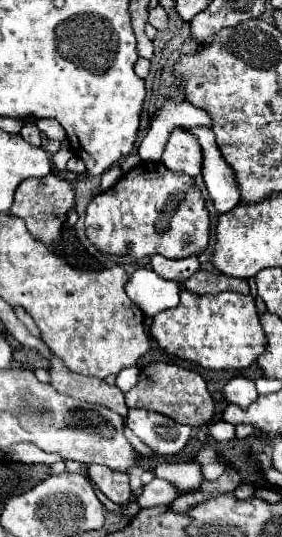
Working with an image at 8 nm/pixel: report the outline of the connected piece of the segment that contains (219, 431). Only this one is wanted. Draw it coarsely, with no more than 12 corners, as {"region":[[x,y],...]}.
{"region":[[214,421],[204,431],[214,441],[234,439],[234,425]]}

